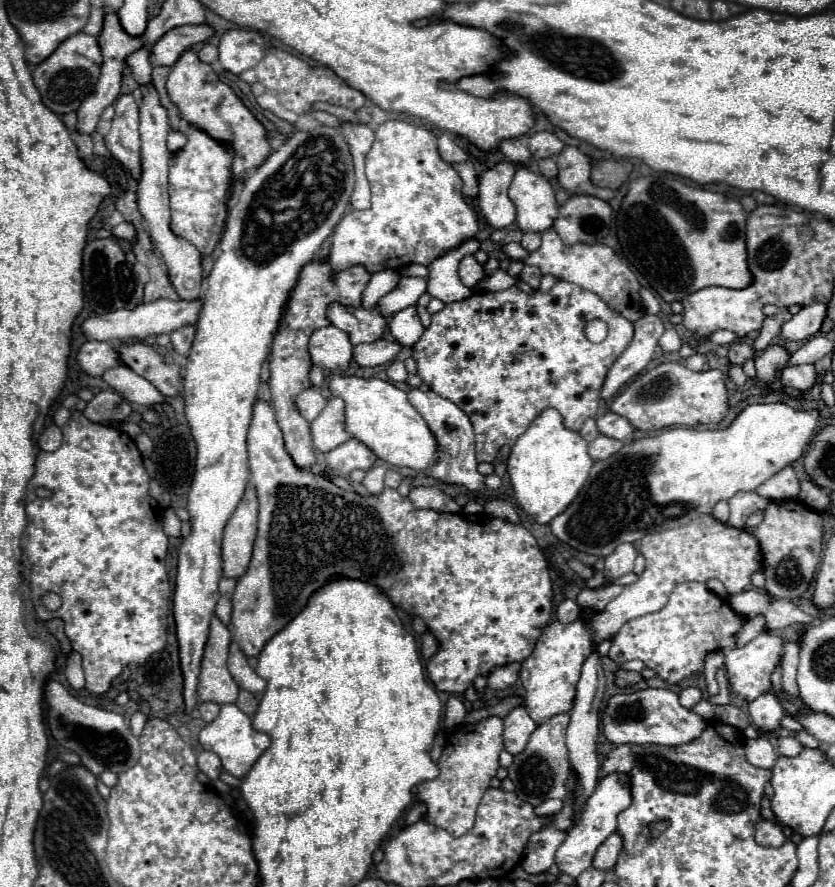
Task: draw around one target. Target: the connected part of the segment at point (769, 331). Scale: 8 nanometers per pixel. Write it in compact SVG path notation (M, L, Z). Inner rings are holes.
M779 310L775 316L767 316L765 322L763 322L763 328L761 328L761 334L759 338L753 342L753 348L755 350L765 350L781 332L781 326L791 318L791 312L789 310Z

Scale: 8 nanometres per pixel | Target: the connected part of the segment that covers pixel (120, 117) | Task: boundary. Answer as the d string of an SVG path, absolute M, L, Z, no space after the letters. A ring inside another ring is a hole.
M123 94L113 106L115 116L105 144L109 152L131 170L133 178L139 178L139 104L131 94Z

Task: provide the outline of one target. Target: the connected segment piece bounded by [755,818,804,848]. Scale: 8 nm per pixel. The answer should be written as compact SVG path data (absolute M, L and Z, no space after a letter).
M761 818L755 824L755 842L761 844L761 846L773 846L773 848L777 848L777 846L783 846L789 840L798 844L803 838L799 834L794 834L791 837L787 836L779 824L775 824L775 822L767 820L767 818Z

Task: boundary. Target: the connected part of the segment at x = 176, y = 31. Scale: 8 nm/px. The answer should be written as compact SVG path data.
M193 24L193 26L179 26L169 30L151 50L151 62L155 66L173 66L177 58L193 48L199 42L207 42L215 30L209 24Z

